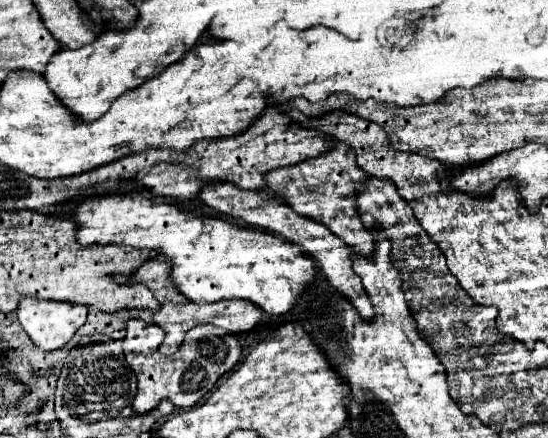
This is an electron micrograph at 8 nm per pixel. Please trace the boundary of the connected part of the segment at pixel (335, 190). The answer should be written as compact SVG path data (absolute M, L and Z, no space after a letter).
M337 141L333 149L329 149L327 153L315 159L307 159L291 167L279 167L265 175L269 191L279 193L279 197L295 213L327 225L349 247L359 249L356 251L364 257L371 257L371 249L375 249L375 237L371 231L363 227L359 219L357 201L355 201L365 179L367 179L367 173L357 165L355 151L341 141Z

